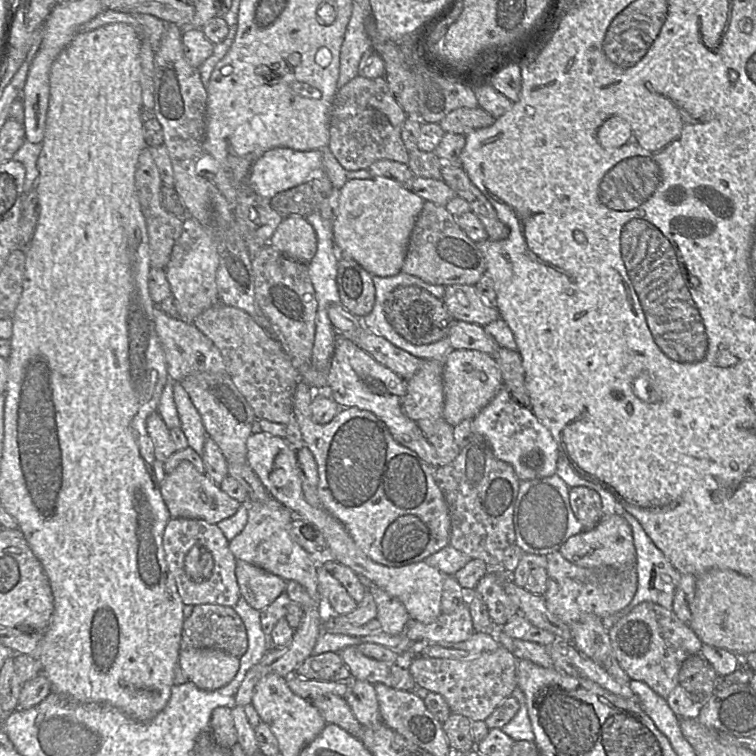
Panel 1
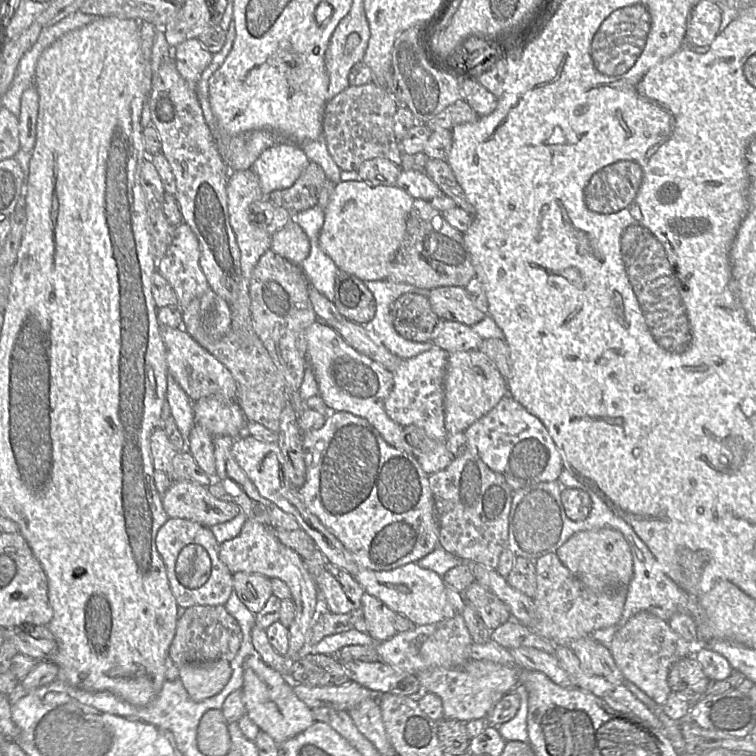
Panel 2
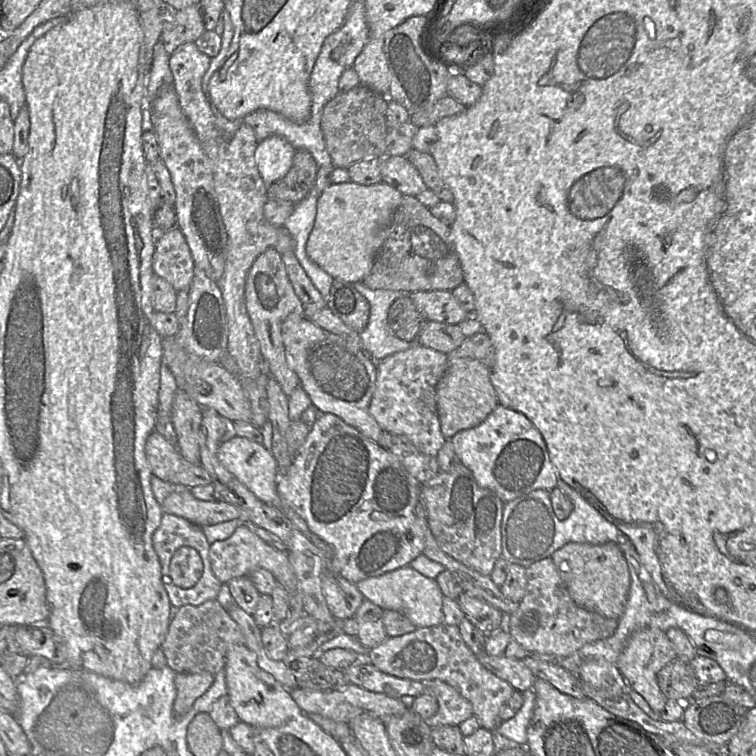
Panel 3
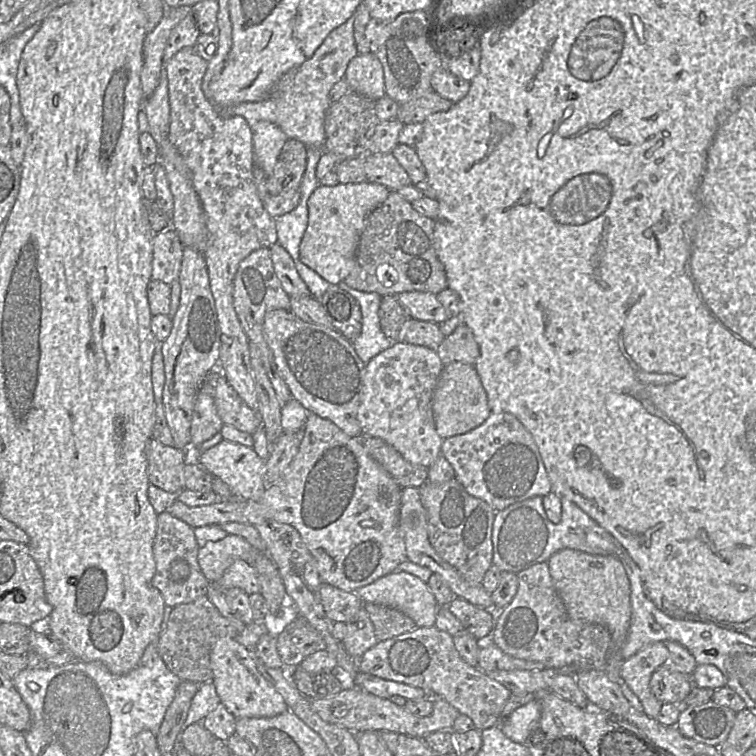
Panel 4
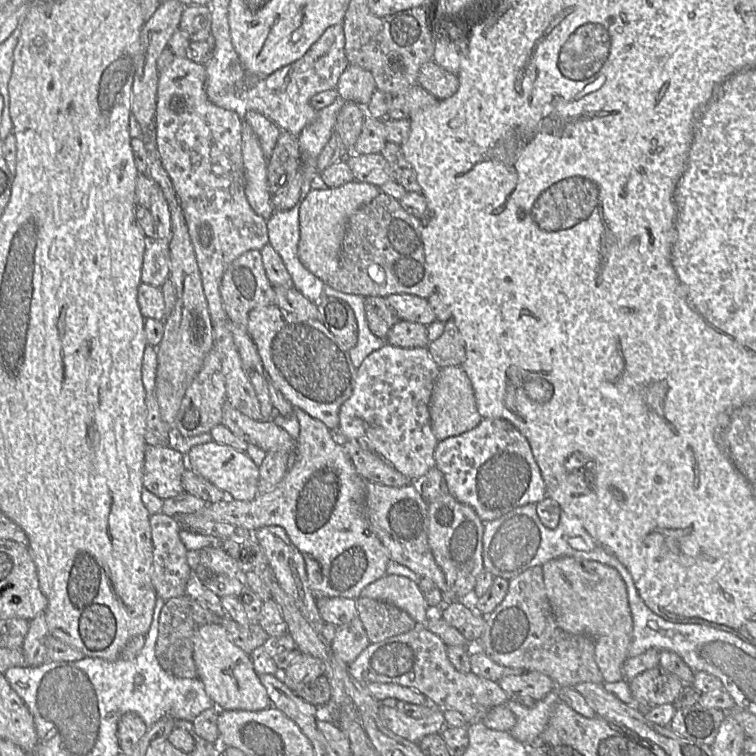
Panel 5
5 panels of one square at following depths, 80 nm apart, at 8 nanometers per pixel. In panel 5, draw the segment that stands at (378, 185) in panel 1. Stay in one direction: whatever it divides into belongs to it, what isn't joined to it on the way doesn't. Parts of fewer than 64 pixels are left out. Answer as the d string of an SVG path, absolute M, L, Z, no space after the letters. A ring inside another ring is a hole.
M355 180L336 188L313 189L302 202L299 209L298 256L303 266L325 284L338 268L340 248L349 217L380 193L378 186Z

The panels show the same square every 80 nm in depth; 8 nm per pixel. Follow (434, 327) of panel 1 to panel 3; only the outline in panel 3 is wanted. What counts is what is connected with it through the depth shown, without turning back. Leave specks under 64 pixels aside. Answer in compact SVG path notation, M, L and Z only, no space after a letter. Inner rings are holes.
M362 282L354 283L357 290L370 304L367 326L359 334L363 351L374 361L380 361L397 352L405 351L418 344L416 338L428 321L409 297L411 292L377 289L372 290Z

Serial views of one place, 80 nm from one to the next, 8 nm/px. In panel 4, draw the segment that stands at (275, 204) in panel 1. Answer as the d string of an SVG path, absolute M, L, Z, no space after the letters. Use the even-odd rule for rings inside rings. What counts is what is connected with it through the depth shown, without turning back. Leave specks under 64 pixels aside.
M288 138L279 154L272 174L266 178L269 195L297 191L307 164L307 147L299 140Z

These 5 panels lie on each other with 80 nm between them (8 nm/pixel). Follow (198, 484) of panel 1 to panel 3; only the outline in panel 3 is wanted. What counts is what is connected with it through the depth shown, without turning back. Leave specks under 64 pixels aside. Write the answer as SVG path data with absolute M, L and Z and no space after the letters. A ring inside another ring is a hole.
M176 488L164 499L161 505L164 513L180 516L199 527L242 519L241 511L236 506L224 501L199 500L192 495L190 488Z

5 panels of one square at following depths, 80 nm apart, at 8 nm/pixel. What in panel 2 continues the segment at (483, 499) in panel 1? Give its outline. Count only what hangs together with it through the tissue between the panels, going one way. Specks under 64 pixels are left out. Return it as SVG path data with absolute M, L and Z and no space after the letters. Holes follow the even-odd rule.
M467 447L465 452L460 456L455 458L446 468L434 473L429 476L429 485L433 494L435 514L439 527L439 544L438 547L445 549L451 554L457 556L462 561L474 562L488 569L496 570L499 562L499 557L504 549L507 549L508 535L509 535L509 513L512 504L512 498L514 491L507 484L504 476L490 469L477 455L475 449L470 449Z

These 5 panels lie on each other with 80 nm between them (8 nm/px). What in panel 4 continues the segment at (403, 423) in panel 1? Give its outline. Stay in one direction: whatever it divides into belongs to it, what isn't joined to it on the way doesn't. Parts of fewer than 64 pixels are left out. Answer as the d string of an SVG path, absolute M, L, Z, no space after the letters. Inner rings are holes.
M283 309L266 313L263 333L292 398L311 413L333 422L347 435L362 435L357 412L366 364L355 352L353 343L331 327L303 321Z

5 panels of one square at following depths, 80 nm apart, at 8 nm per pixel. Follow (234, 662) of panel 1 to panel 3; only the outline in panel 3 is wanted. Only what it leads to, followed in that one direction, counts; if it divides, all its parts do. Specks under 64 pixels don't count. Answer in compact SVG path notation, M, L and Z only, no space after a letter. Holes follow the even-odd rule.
M206 672L176 673L174 681L176 698L173 702L173 713L181 717L190 710L195 700L210 688L214 675Z

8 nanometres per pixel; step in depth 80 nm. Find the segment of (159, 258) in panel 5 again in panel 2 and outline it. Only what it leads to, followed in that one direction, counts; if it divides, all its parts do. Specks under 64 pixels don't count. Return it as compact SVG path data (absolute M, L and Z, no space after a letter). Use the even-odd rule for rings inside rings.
M182 221L175 226L171 244L156 263L156 270L174 289L179 308L199 299L210 288L199 261L198 240L191 228Z

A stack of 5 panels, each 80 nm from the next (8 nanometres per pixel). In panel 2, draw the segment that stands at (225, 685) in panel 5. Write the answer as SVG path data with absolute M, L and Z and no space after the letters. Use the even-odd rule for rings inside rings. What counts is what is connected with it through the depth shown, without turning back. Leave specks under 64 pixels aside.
M259 654L248 656L243 663L241 692L245 714L280 747L315 722L312 709L296 696L292 685L289 678L268 666Z

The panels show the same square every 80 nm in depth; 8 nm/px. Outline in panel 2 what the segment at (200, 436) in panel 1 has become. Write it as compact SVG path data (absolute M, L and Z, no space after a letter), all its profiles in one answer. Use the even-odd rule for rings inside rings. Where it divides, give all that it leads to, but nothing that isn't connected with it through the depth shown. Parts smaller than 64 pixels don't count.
M169 372L167 375L166 401L170 406L171 416L187 444L190 432L195 425L193 403Z

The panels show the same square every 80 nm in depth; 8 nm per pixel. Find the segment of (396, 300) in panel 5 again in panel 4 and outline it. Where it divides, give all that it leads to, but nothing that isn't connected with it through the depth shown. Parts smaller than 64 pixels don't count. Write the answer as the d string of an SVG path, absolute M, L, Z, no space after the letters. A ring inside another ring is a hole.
M410 291L398 294L397 299L411 319L441 324L451 317L436 295Z

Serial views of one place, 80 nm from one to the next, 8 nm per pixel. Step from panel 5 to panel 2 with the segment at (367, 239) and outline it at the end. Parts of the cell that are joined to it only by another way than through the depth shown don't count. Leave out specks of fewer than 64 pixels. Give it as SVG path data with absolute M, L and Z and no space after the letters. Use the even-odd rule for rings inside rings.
M414 199L407 217L405 235L386 280L431 290L443 286L466 287L474 277L472 256L465 244L463 233L452 227L442 212L429 201Z

